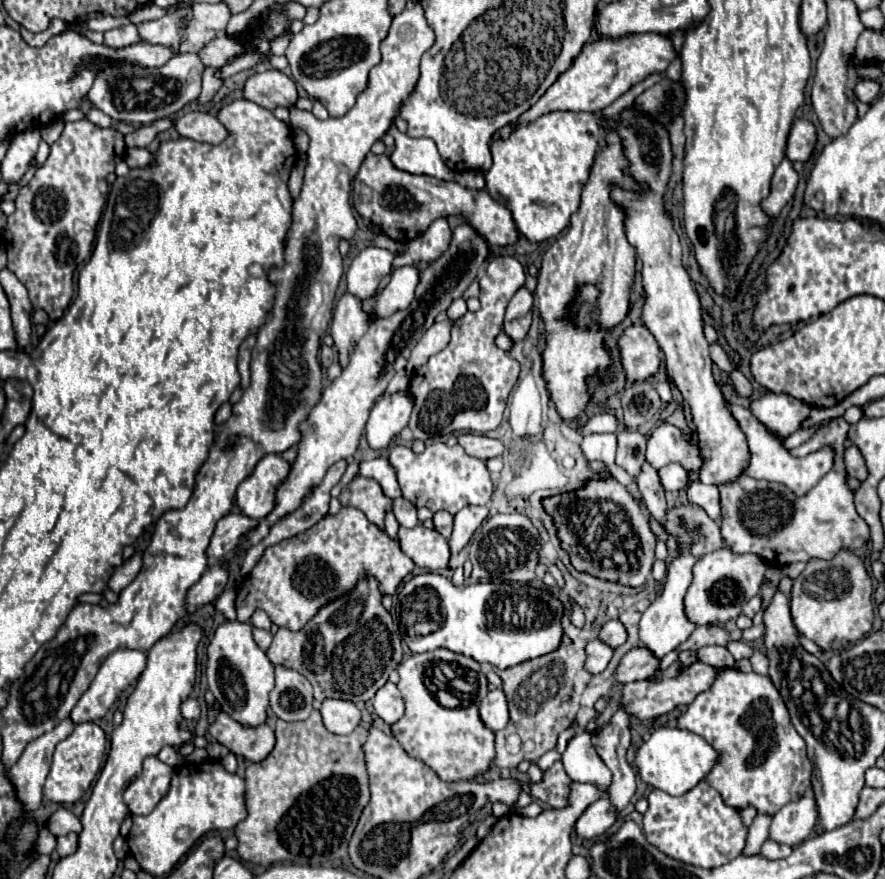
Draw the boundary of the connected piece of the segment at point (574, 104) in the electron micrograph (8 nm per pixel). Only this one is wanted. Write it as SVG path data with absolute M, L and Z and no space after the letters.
M630 34L620 40L596 40L584 44L582 52L574 58L572 66L546 90L546 94L530 108L526 110L516 122L500 128L494 138L506 138L516 124L528 124L536 120L542 114L554 112L554 110L572 110L572 112L598 112L606 106L610 106L616 98L620 98L624 92L628 92L634 84L646 80L652 74L662 74L672 60L676 58L676 50L672 46L670 36L664 34Z

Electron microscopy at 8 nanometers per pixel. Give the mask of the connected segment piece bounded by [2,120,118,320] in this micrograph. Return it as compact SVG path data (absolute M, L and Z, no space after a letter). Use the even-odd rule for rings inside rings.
M88 120L66 122L60 140L50 146L50 156L46 164L34 174L30 184L18 192L16 212L8 216L8 224L2 238L2 244L8 252L8 268L26 286L34 310L44 310L50 320L62 318L64 310L72 300L74 270L90 258L102 208L108 198L106 176L114 172L116 166L116 136L116 128L100 128Z

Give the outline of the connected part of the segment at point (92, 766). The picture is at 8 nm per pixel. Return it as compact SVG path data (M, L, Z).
M94 722L78 724L74 732L66 740L62 740L54 750L50 774L44 784L44 796L58 804L72 804L80 800L86 794L86 790L92 786L94 778L98 776L105 750L106 735L100 726L96 726Z

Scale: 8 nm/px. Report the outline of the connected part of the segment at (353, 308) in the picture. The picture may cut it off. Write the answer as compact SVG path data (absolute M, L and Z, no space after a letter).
M344 292L334 308L334 320L330 326L330 334L334 338L334 344L340 350L340 364L348 364L348 356L358 344L360 336L368 330L370 316L362 308L362 300L352 296L350 292Z

